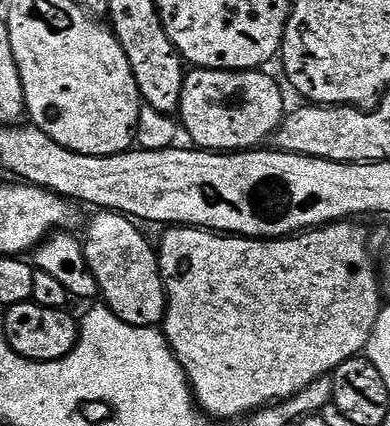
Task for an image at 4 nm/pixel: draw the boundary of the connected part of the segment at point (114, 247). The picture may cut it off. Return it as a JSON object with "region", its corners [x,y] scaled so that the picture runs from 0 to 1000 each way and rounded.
{"region":[[[254,495],[223,533],[213,561],[218,603],[238,650],[249,650],[262,709],[310,754],[344,768],[408,768],[428,730],[428,681],[392,570],[356,545],[349,516],[295,495]]]}

